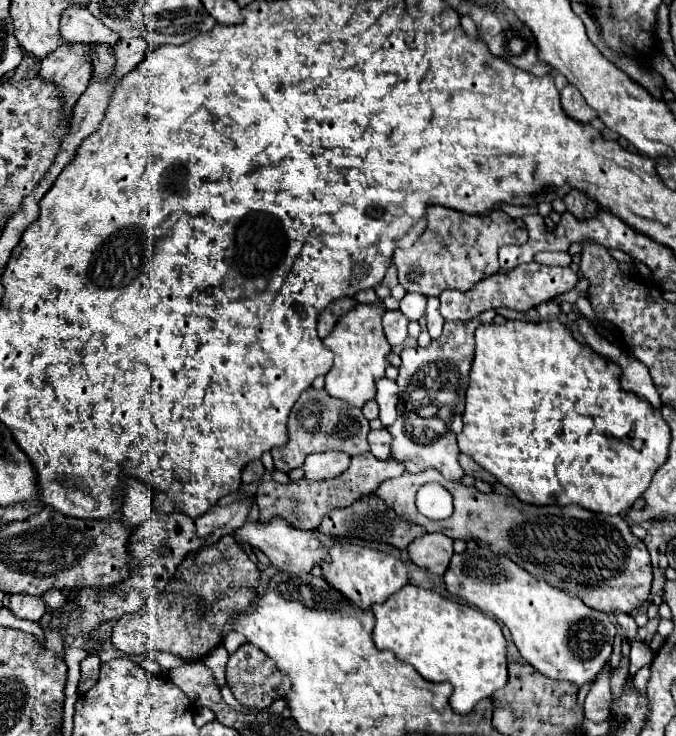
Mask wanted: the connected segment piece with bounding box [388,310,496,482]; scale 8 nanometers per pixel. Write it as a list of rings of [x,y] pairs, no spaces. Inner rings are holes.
[[[486,310],[466,324],[466,340],[464,344],[456,344],[452,336],[452,326],[446,324],[446,330],[440,338],[432,340],[430,346],[420,348],[404,348],[400,352],[402,366],[396,384],[400,386],[400,402],[398,402],[398,418],[388,428],[392,434],[392,456],[406,466],[408,472],[420,472],[428,466],[438,468],[444,478],[460,482],[464,476],[458,464],[458,444],[454,434],[460,432],[462,412],[464,412],[464,394],[468,388],[468,372],[474,358],[474,330],[480,324],[490,324],[496,312]]]

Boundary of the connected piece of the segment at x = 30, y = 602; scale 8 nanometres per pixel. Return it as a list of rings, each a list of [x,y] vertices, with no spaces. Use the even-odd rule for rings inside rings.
[[[10,594],[10,610],[14,612],[16,618],[24,618],[24,620],[38,622],[42,618],[42,614],[46,612],[46,606],[40,600],[40,596]]]

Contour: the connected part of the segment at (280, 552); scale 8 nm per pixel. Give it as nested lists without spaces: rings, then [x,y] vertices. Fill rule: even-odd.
[[[274,516],[268,522],[246,520],[244,526],[236,530],[236,536],[242,538],[244,546],[258,548],[260,552],[264,552],[268,556],[268,560],[274,566],[278,566],[280,570],[310,572],[314,564],[320,564],[322,560],[328,560],[328,552],[326,552],[324,544],[318,540],[318,536],[312,530],[300,530],[300,528],[284,522],[284,518],[280,518],[280,516]]]

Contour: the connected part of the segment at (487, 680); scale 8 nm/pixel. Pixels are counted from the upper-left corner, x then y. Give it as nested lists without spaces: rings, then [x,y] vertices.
[[[412,584],[371,610],[376,616],[372,634],[376,648],[392,650],[398,660],[412,664],[430,682],[450,682],[454,688],[450,704],[456,714],[470,714],[480,700],[506,686],[506,638],[496,620],[480,610]]]

